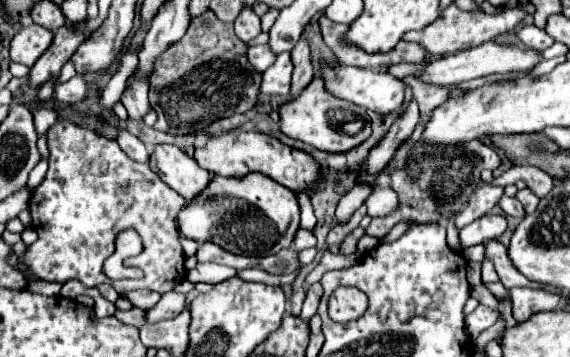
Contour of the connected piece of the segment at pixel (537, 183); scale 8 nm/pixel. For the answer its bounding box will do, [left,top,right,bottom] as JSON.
[491,166,553,197]

